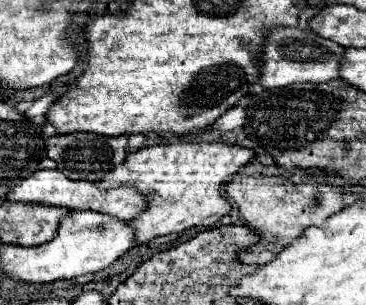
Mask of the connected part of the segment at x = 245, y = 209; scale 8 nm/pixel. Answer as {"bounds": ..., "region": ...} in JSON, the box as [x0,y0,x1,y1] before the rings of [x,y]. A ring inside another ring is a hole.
{"bounds":[225,176,345,264],"region":[[[247,176],[235,178],[225,186],[225,194],[239,206],[241,222],[259,236],[257,244],[239,252],[237,258],[243,264],[267,264],[267,260],[273,260],[273,256],[285,244],[289,244],[289,240],[295,240],[303,232],[303,228],[321,226],[333,212],[345,208],[339,188],[323,184],[323,180],[319,178],[313,180],[315,182],[295,184],[285,176]]]}

